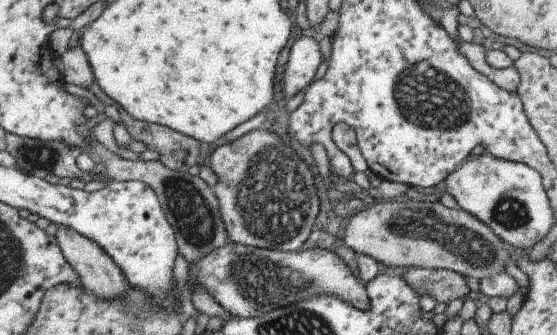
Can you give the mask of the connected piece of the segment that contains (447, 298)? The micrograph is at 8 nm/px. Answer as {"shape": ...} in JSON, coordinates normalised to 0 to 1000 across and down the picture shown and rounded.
{"shape":[[[734,794],[725,815],[727,842],[749,866],[754,884],[770,878],[783,896],[783,907],[803,904],[838,890],[844,863],[835,830],[808,803],[770,803]]]}

